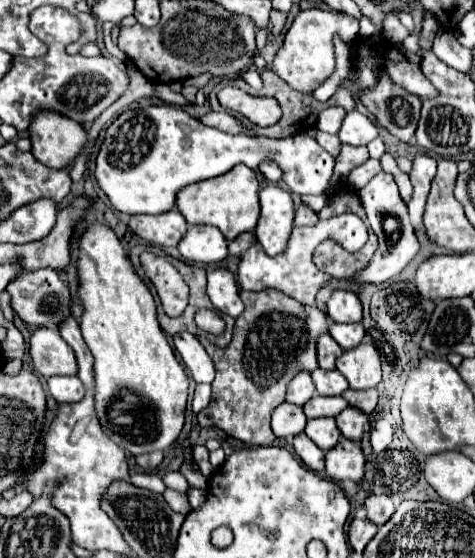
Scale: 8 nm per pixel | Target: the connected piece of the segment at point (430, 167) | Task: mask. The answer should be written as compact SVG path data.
M417 155L413 159L413 167L409 171L409 179L413 183L413 199L409 203L409 215L415 229L421 227L421 215L423 215L427 193L431 189L431 179L435 175L435 169L437 163L429 155Z

